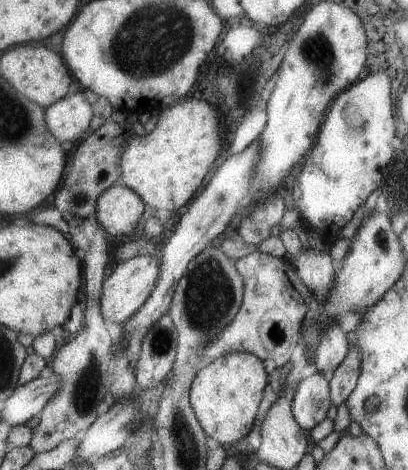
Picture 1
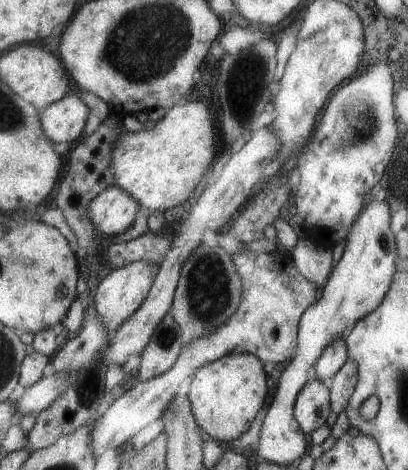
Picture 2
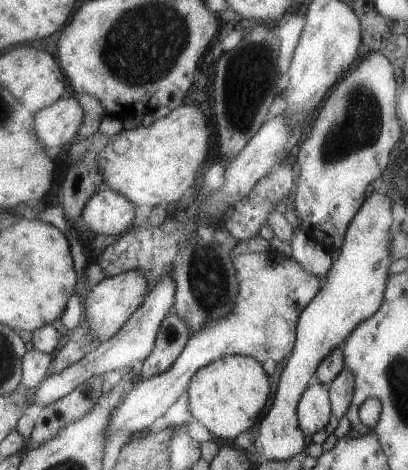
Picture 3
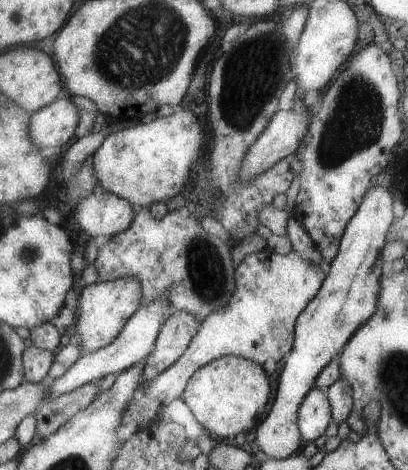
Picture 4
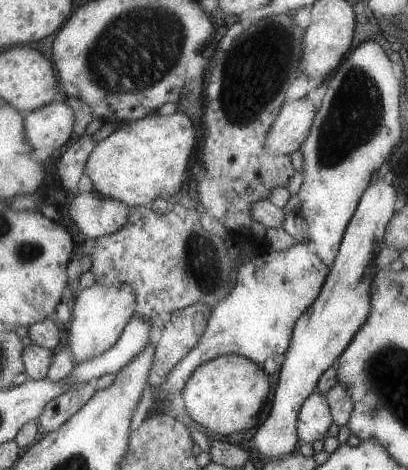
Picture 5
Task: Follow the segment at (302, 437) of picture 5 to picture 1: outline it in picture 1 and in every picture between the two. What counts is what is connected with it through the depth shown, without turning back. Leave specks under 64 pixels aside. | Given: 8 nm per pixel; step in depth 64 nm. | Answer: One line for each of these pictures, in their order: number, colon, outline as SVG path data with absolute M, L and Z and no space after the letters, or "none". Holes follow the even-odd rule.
1: M317 372L297 384L291 412L295 422L303 430L313 430L319 422L323 422L329 406L331 406L331 394L327 376Z
2: M323 380L307 382L301 388L301 392L297 396L297 402L293 406L295 420L299 422L299 426L305 434L309 434L309 432L317 430L319 426L323 426L329 410L331 410L329 386Z
3: M311 384L297 406L297 420L299 420L299 430L303 432L305 438L323 432L325 424L329 422L331 416L331 402L329 402L329 392L327 386L323 384Z
4: M311 388L297 412L297 426L301 432L301 440L303 442L317 440L319 436L323 436L329 422L333 422L333 418L331 418L331 404L327 400L325 390Z

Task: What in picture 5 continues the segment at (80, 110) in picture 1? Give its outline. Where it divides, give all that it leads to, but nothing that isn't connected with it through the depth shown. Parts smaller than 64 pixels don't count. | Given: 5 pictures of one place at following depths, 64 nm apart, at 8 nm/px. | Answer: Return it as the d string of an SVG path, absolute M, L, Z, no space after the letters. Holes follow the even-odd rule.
M65 102L43 106L27 116L27 140L37 148L51 148L53 152L61 150L73 138L75 112Z

